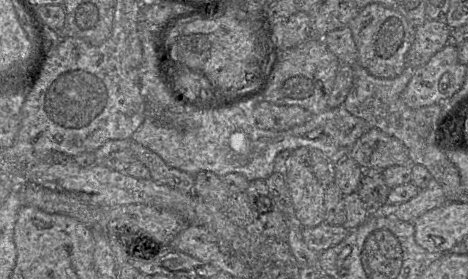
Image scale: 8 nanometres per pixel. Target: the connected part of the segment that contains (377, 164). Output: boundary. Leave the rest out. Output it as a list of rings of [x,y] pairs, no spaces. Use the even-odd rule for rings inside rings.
[[[372,127],[355,142],[349,157],[361,168],[379,171],[392,165],[410,164],[408,151],[400,140]]]

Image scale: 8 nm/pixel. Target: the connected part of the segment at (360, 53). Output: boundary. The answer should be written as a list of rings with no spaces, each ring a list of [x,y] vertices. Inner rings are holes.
[[[372,3],[362,8],[348,27],[357,48],[357,64],[379,78],[395,78],[406,67],[406,55],[414,41],[415,28],[393,8]]]

